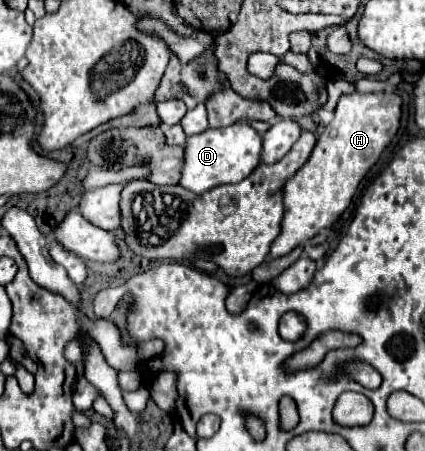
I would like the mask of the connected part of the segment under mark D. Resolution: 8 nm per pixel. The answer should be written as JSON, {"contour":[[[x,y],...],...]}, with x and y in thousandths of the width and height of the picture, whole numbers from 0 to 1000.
{"contour":[[[555,271],[532,284],[489,284],[461,302],[447,302],[433,324],[433,368],[419,412],[475,430],[518,408],[555,408],[574,399],[607,364],[616,337],[616,306],[584,271]]]}

